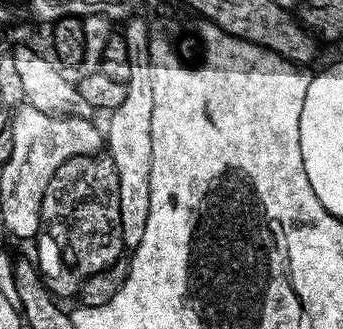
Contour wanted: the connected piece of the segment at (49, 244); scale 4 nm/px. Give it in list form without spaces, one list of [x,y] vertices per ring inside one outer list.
[[[95,154],[93,156],[77,156],[68,158],[56,174],[48,182],[48,190],[44,190],[44,202],[40,206],[40,218],[42,225],[38,227],[36,245],[38,244],[38,256],[36,263],[42,279],[47,288],[55,297],[73,297],[82,289],[82,284],[92,274],[104,270],[107,264],[114,264],[123,259],[124,247],[121,238],[121,214],[120,214],[120,180],[117,178],[116,166],[107,154]]]

